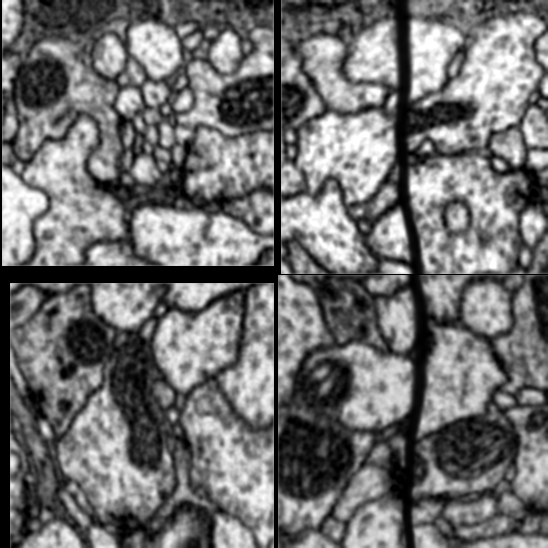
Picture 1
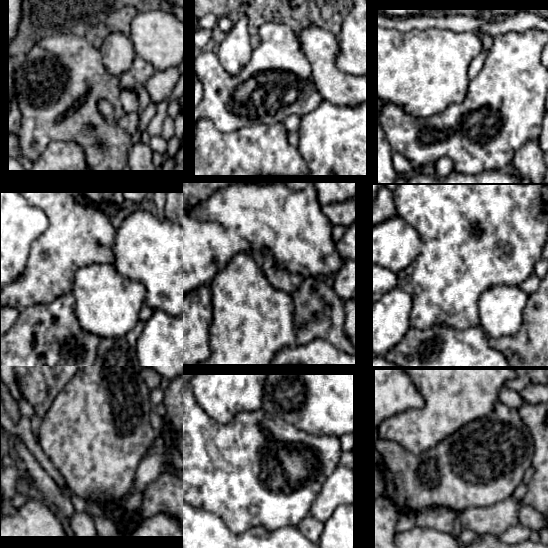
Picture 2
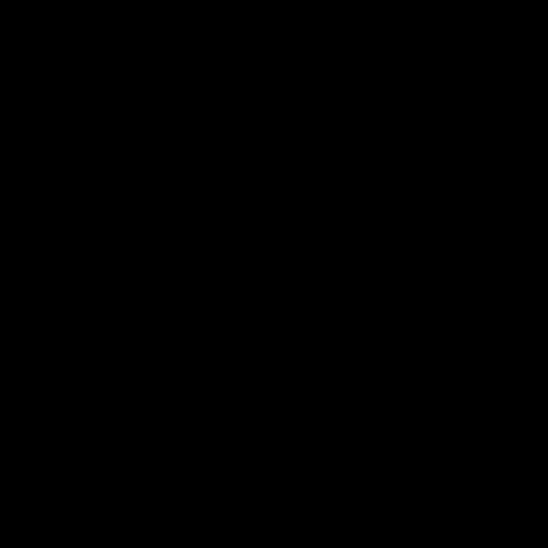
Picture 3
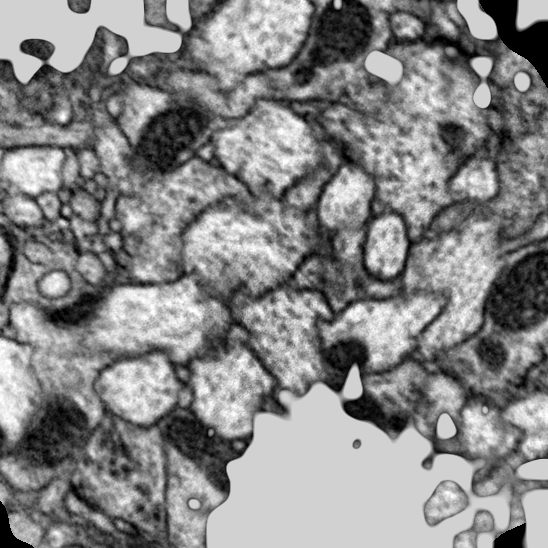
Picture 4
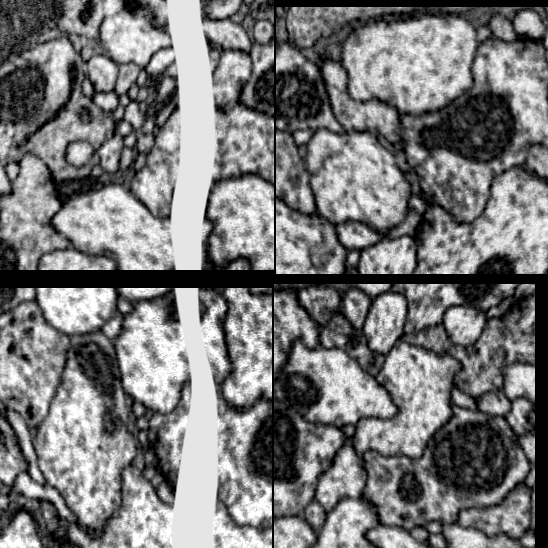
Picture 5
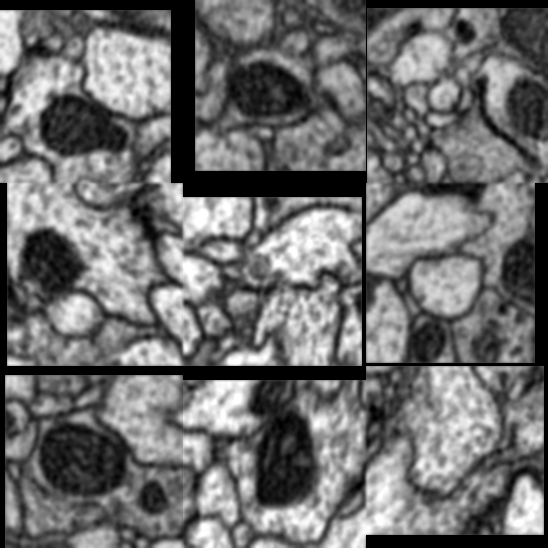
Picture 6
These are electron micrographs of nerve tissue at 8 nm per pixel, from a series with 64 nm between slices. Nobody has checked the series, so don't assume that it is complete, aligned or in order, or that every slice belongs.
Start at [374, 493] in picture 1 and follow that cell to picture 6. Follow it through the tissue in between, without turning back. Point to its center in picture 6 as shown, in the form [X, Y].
[217, 495]

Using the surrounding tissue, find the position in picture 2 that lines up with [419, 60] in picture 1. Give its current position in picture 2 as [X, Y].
[438, 67]

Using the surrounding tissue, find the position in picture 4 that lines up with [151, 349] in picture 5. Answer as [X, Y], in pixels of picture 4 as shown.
[218, 396]

